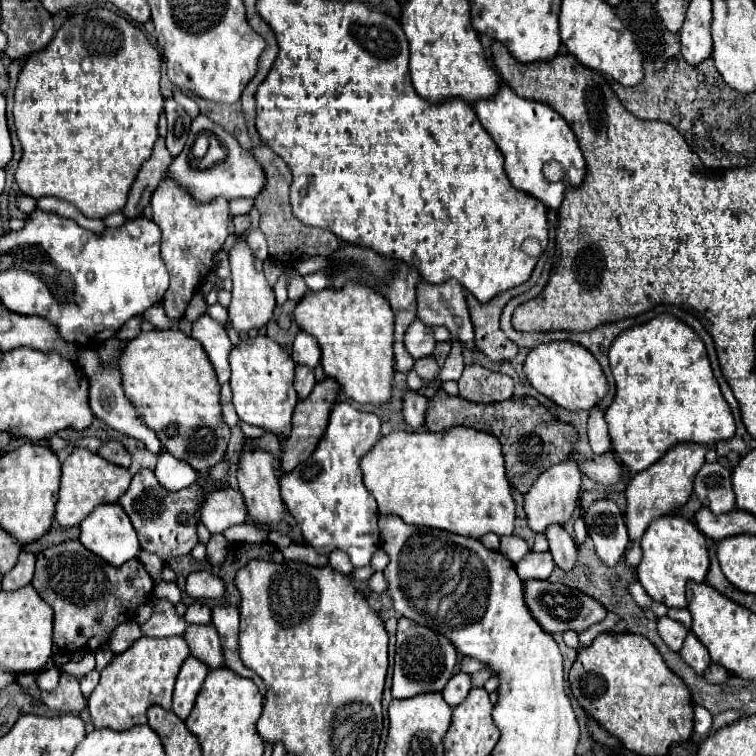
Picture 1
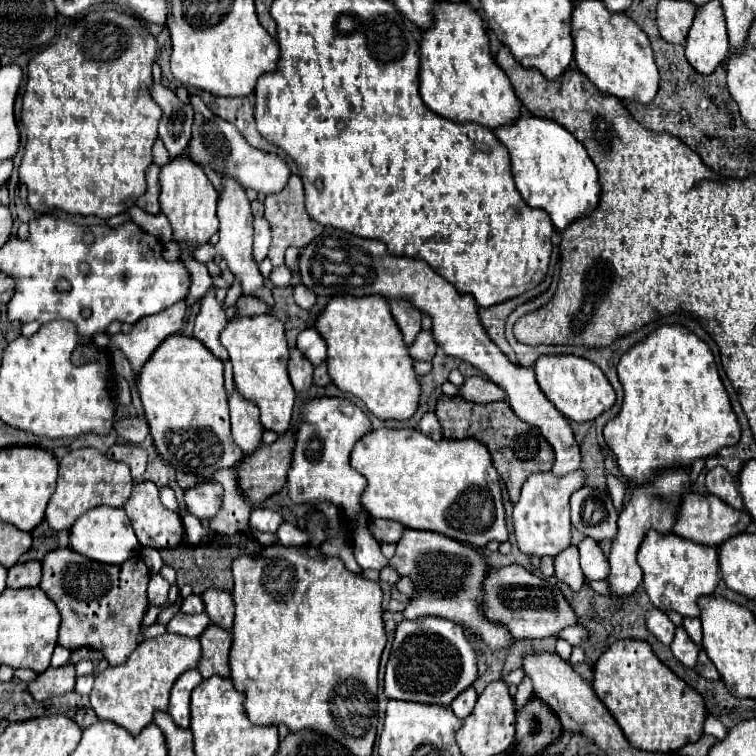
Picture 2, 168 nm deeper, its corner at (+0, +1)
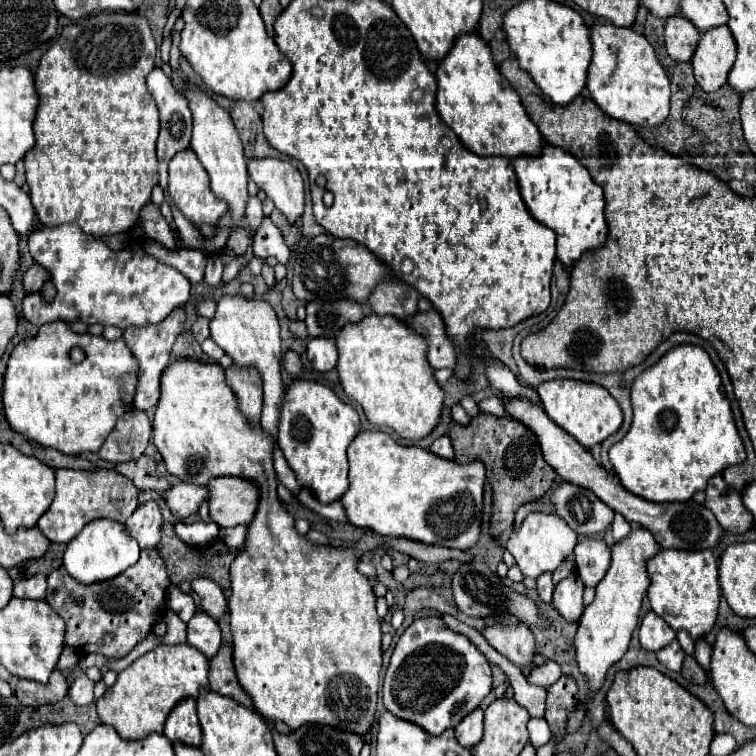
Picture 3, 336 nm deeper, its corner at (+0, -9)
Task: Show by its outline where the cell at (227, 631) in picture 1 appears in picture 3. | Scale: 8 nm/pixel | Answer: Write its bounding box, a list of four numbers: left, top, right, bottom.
[191,578,227,620]

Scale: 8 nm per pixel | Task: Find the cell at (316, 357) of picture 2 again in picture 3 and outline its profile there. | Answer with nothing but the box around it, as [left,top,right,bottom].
[307,338,337,372]

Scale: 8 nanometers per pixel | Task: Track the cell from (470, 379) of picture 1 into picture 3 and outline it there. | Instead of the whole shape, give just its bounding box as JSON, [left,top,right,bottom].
[479,396,507,418]

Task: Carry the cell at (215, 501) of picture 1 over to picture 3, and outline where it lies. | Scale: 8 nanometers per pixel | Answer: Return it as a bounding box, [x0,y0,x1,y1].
[161,482,209,520]

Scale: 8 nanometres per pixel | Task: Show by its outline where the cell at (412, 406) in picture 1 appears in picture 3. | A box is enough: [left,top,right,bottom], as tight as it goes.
[429,436,453,460]

